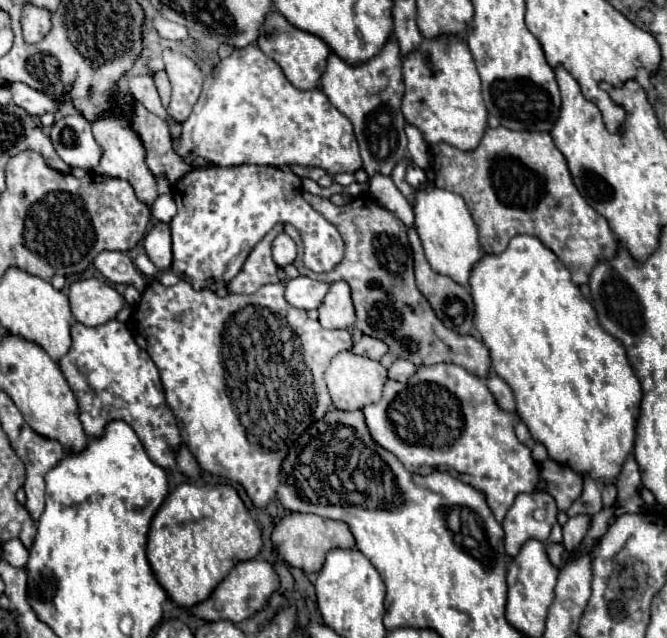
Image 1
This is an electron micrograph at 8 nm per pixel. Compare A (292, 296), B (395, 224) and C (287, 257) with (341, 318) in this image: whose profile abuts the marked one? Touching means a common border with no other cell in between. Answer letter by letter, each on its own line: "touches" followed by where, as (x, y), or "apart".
A: touches (324, 296)
B: touches (351, 297)
C: apart

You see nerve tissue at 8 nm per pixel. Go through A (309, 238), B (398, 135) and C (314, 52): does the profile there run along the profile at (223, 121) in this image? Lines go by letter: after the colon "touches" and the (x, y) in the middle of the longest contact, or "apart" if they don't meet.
A: touches (245, 164)
B: touches (348, 120)
C: touches (282, 71)

